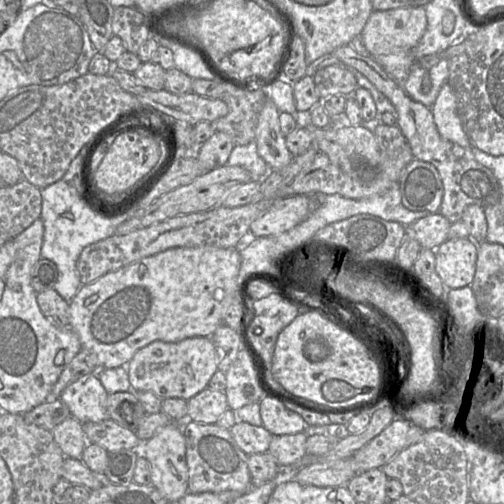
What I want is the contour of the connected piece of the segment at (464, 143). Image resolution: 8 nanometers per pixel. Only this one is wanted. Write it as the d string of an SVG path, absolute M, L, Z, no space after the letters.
M446 82L431 107L433 119L440 136L463 148L471 148L472 144L466 134L462 121L457 113L456 97Z

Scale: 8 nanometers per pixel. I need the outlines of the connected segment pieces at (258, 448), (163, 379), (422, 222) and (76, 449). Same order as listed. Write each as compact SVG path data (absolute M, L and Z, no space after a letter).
M243 421L236 422L230 433L246 455L268 452L273 437L263 426L257 427Z
M192 337L175 343L154 341L139 349L126 368L134 392L153 392L162 400L189 400L208 387L210 379L218 370L218 354L211 337Z
M439 212L429 214L407 228L422 248L435 250L447 240L451 223Z
M69 416L52 430L55 442L61 448L65 457L79 459L87 444L82 423Z

